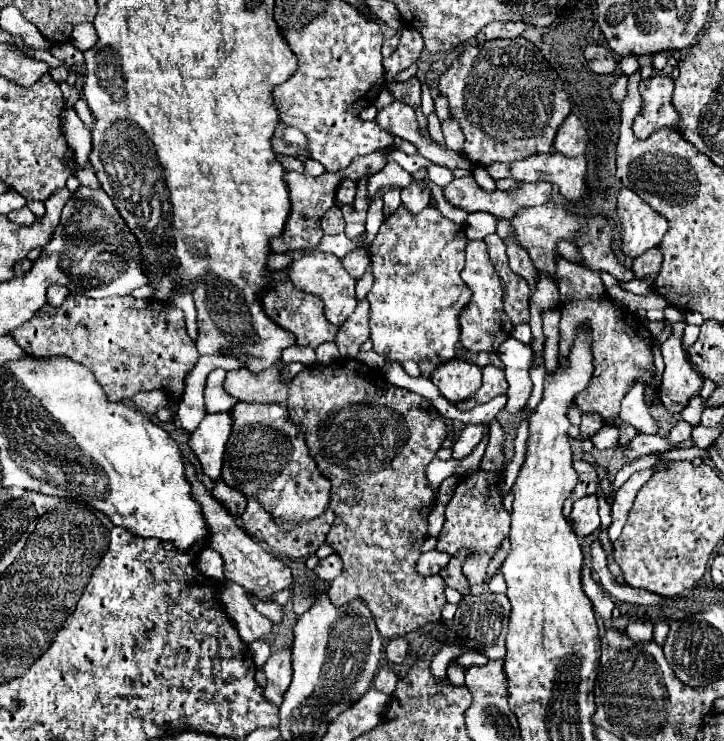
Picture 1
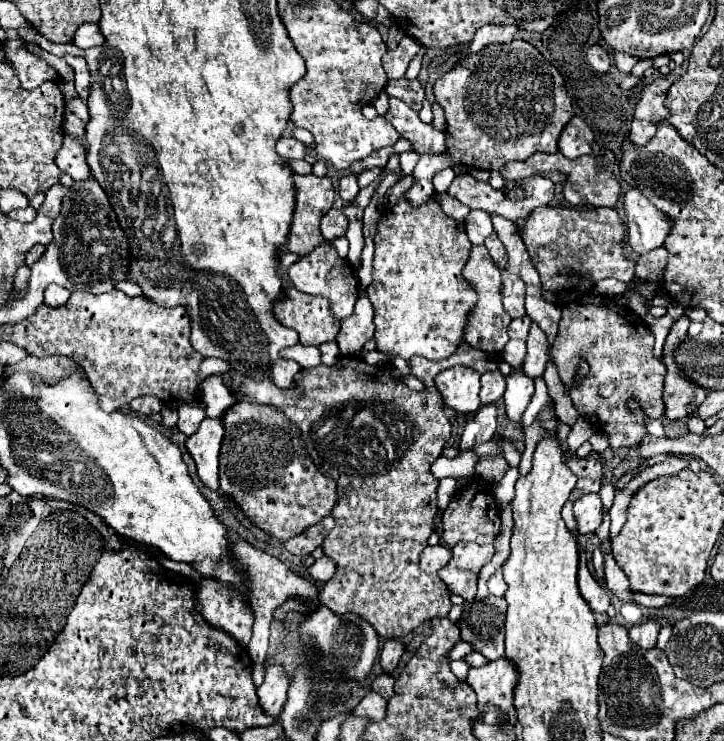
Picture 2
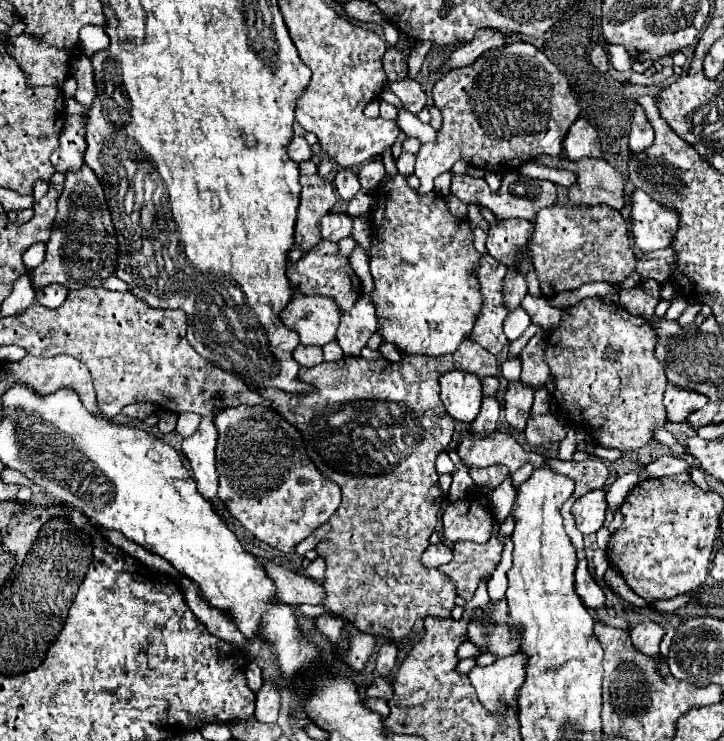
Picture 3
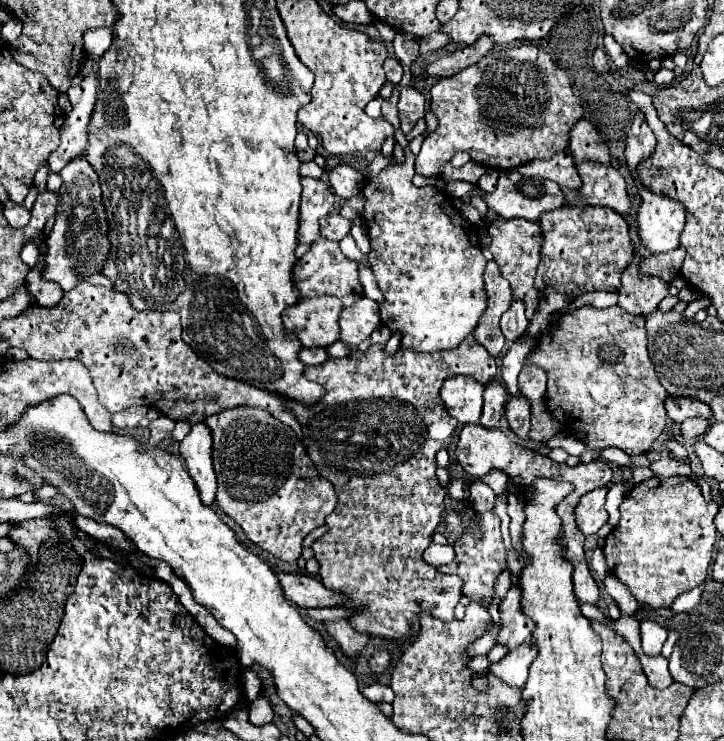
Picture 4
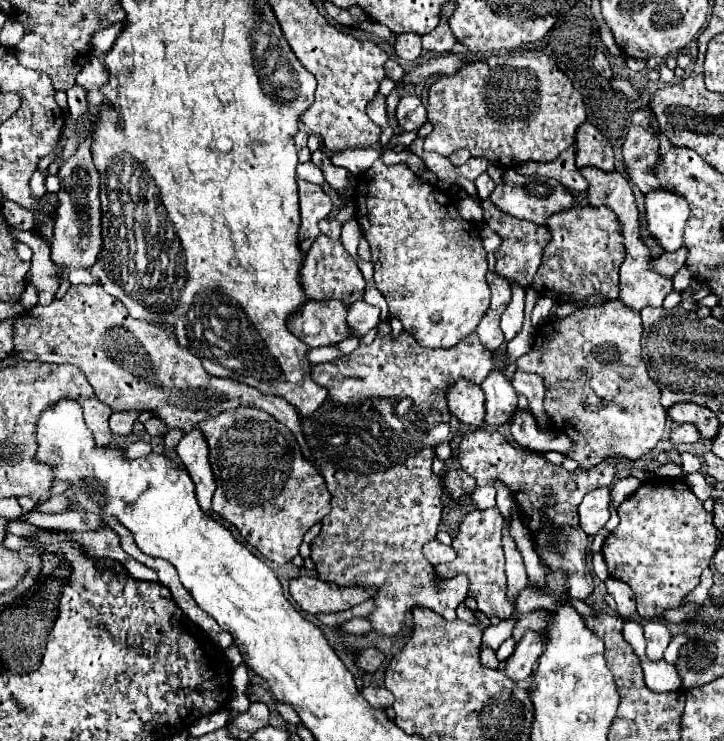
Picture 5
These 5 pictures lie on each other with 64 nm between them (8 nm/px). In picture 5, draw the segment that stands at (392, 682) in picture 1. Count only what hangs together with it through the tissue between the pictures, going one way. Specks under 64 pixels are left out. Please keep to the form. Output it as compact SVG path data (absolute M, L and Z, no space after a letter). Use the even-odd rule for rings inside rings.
M364 688L362 690L362 696L372 704L372 706L378 706L378 708L388 708L392 706L394 702L394 696L386 690L386 688Z

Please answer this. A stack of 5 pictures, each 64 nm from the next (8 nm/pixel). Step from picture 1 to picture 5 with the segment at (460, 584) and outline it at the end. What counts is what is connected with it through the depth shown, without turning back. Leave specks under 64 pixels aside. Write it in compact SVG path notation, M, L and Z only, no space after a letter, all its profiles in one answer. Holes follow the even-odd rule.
M498 508L490 510L472 510L464 516L460 524L460 532L454 538L452 546L458 554L454 562L438 564L436 574L440 578L452 578L456 574L466 574L470 580L470 596L476 600L476 606L488 614L498 618L508 618L512 614L512 606L506 598L506 574L504 574L504 550L502 550L502 514Z

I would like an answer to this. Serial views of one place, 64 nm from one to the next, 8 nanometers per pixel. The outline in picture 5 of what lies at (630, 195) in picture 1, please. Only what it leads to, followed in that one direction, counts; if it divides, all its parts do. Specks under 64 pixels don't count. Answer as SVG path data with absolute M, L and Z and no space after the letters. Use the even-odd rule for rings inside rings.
M652 190L644 194L644 210L648 234L664 252L676 252L682 246L682 232L690 212L686 200L666 190Z

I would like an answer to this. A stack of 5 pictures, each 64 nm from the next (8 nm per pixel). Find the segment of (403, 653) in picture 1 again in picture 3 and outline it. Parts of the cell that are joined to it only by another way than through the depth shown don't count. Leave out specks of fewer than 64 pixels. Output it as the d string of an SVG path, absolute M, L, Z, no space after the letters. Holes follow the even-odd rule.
M384 642L382 648L378 650L378 662L376 668L382 676L390 676L392 668L396 666L396 656L398 656L398 648L394 642Z

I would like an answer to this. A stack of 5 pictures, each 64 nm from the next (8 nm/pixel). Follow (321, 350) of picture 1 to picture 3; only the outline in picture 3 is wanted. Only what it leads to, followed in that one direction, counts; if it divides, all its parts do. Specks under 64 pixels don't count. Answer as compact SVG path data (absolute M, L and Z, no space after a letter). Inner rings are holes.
M336 340L324 344L322 350L324 350L324 360L326 360L326 362L334 362L334 360L340 360L340 358L344 356L344 354L342 354L342 348L336 344Z

